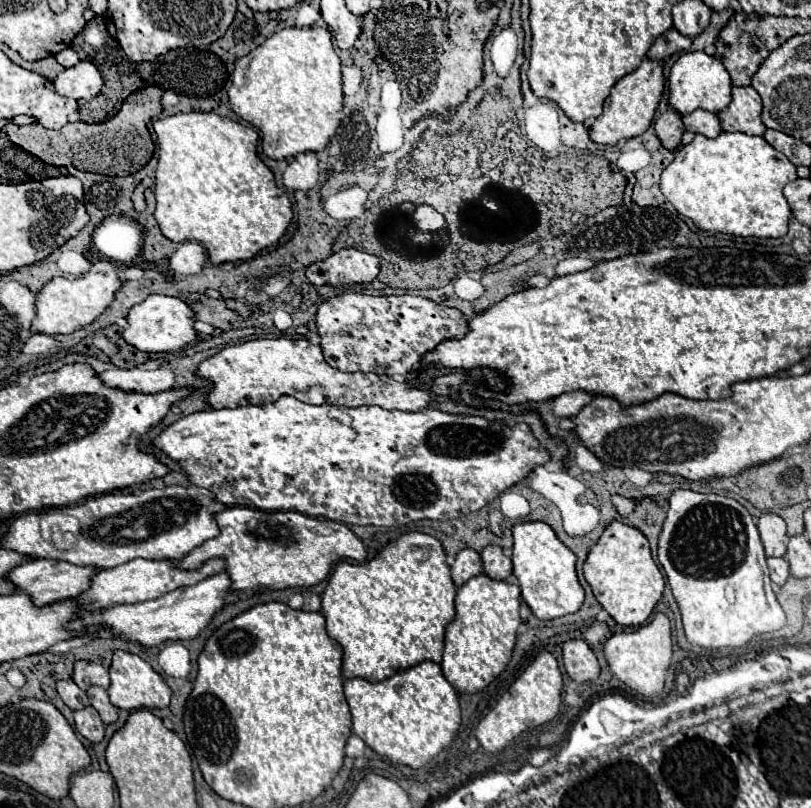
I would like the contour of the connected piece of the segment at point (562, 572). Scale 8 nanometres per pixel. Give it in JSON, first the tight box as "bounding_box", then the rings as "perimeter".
{"bounding_box":[513,521,585,619],"perimeter":[[[527,521],[513,525],[513,577],[521,587],[521,601],[537,619],[555,619],[579,611],[585,591],[575,571],[575,553],[569,551],[543,521]]]}

